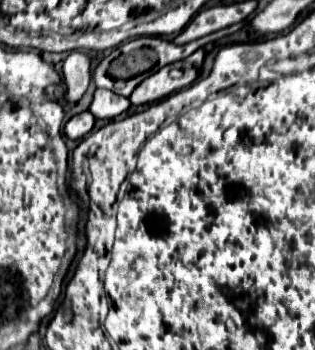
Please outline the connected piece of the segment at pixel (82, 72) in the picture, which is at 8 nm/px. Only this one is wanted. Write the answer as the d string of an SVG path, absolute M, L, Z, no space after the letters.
M72 51L66 61L64 61L64 89L58 89L56 97L58 99L68 99L68 101L80 101L82 95L86 93L90 79L92 79L92 69L90 69L90 57L84 51Z

